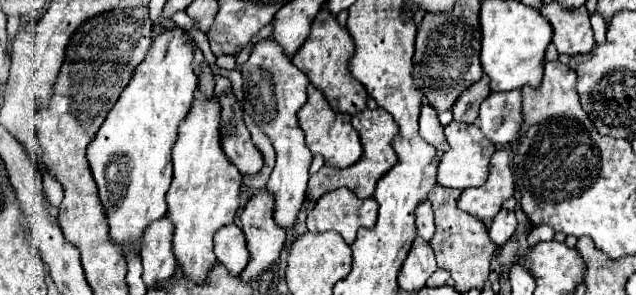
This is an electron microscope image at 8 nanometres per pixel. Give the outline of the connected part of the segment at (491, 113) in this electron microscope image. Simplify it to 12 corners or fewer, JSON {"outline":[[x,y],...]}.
{"outline":[[522,90],[492,92],[478,124],[494,144],[518,140]]}

